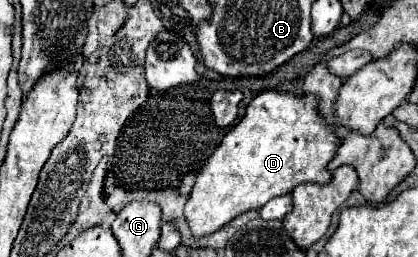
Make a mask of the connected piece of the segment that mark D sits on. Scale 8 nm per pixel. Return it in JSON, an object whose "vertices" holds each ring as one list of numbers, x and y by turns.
{"vertices":[[277,90,261,92,249,102,247,112,241,118,241,122,235,124,223,136,221,144,209,156,207,164,201,168,201,172,195,178,195,186,185,204,185,220,193,236,203,238,207,234,213,234,221,230,225,224,229,224,233,218,237,218,239,214,245,214,249,210,259,210,273,196,291,194,293,188,299,184,307,184,307,182,329,184,331,172,327,170,327,164,333,158,337,144,339,144,339,138,317,114,315,96,303,94,297,98,289,92,277,92]]}

